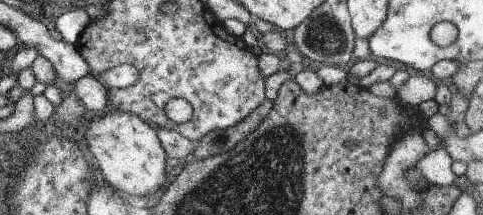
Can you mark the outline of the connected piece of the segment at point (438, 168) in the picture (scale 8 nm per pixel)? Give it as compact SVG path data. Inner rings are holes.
M438 145L437 149L420 157L416 161L416 170L422 175L429 185L440 185L440 187L456 187L456 176L450 170L452 159L444 147Z

